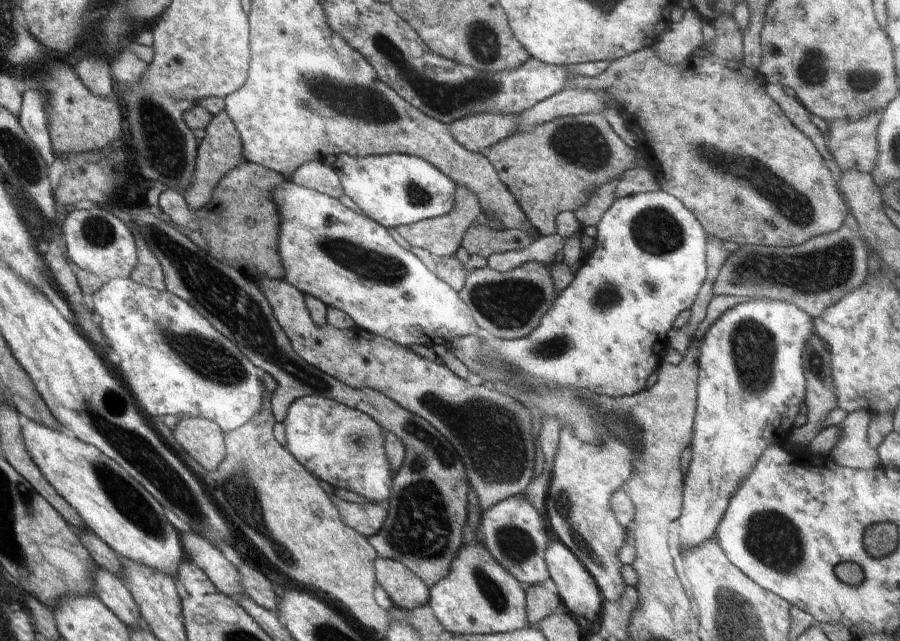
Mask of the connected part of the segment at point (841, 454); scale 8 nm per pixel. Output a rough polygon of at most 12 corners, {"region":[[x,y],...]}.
{"region":[[849,412],[828,454],[841,467],[875,469],[882,459],[867,442],[872,413]]}

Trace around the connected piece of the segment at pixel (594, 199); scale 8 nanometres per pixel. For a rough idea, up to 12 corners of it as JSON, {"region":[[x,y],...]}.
{"region":[[615,179],[573,212],[582,228],[597,226],[616,199]]}

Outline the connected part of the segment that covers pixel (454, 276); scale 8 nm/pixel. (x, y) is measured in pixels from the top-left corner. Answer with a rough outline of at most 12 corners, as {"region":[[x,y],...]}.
{"region":[[426,249],[414,254],[456,292],[470,273],[454,255],[439,257]]}

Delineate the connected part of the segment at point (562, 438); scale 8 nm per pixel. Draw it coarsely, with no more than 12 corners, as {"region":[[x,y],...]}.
{"region":[[600,423],[596,443],[561,426],[547,525],[619,601],[631,581],[610,506],[633,450]]}

